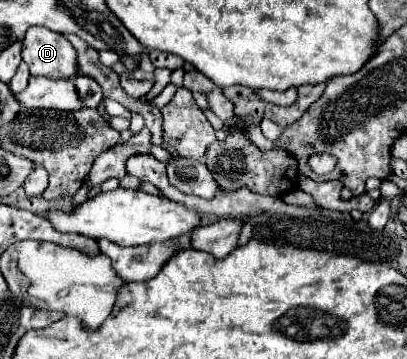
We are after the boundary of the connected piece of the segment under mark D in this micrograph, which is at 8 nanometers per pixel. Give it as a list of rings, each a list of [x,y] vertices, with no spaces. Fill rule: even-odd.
[[[28,29],[22,41],[22,59],[34,77],[76,79],[80,75],[76,49],[64,35],[50,29]]]

